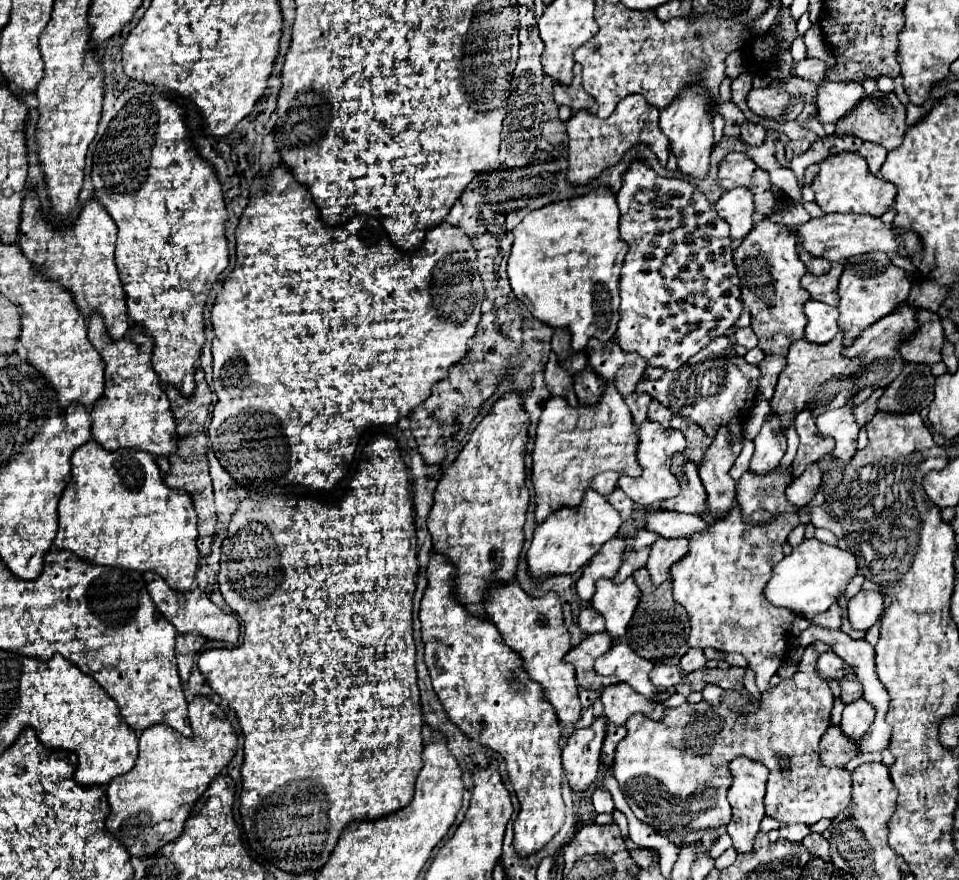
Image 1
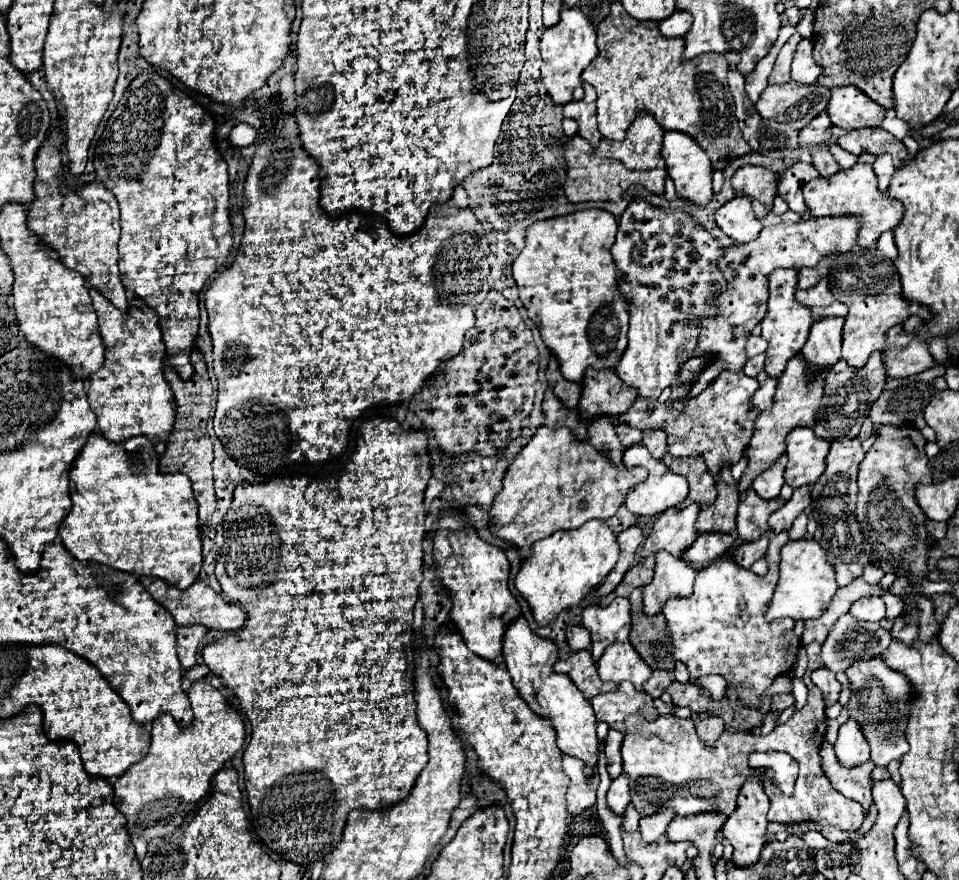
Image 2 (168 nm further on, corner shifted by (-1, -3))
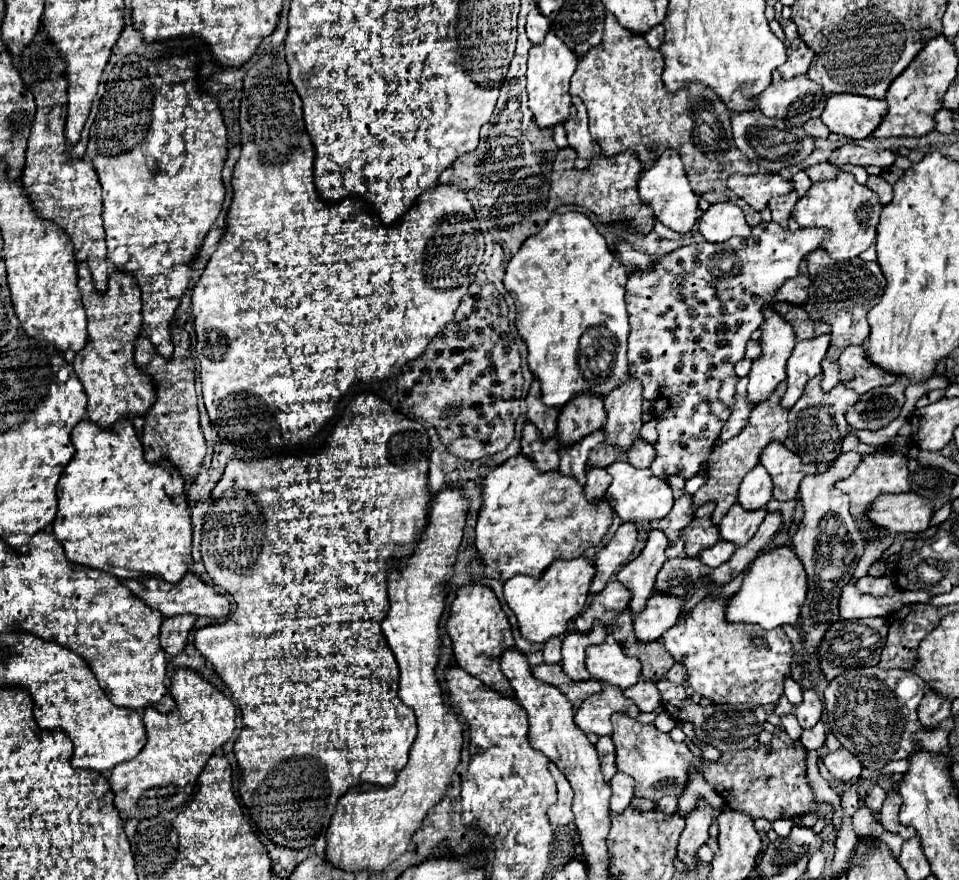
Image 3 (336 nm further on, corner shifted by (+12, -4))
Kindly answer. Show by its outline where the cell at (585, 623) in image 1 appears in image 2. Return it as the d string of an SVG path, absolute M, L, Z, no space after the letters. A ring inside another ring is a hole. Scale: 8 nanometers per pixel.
M574 625L572 629L568 629L566 641L570 645L570 651L584 651L590 647L590 637L586 635L586 631L580 629L580 625Z

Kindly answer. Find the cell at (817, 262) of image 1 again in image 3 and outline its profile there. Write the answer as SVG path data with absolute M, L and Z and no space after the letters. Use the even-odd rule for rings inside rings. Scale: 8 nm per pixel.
M799 276L787 280L775 294L775 300L779 302L791 302L791 304L803 304L807 300L807 288L809 288L809 278Z

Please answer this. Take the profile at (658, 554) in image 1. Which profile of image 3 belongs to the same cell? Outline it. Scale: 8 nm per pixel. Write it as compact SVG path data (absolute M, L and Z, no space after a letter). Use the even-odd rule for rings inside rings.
M653 592L645 608L633 618L637 640L641 642L657 640L667 628L675 624L675 620L679 618L681 604L683 600L679 596L661 596L659 592Z

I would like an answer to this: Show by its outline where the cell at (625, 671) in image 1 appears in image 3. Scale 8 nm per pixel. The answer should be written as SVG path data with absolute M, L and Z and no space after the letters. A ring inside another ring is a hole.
M607 634L603 644L591 646L587 650L587 670L591 678L625 690L639 680L641 660L627 656L621 644Z

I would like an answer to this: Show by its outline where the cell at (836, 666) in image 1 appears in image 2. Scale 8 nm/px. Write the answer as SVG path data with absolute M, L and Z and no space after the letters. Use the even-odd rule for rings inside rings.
M822 667L822 669L812 671L812 683L822 691L822 695L824 695L824 705L826 705L826 707L830 707L830 705L834 705L834 703L838 701L840 683L836 681L836 675L834 675L830 669Z

